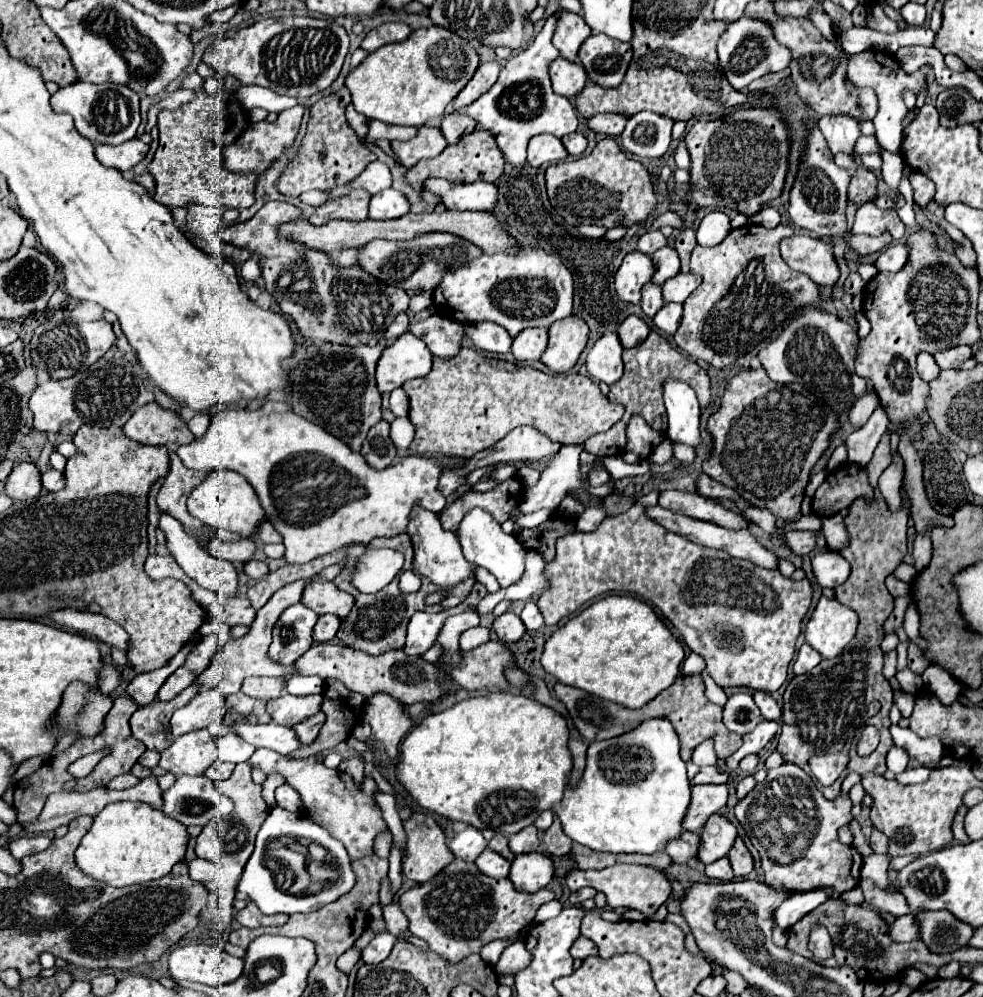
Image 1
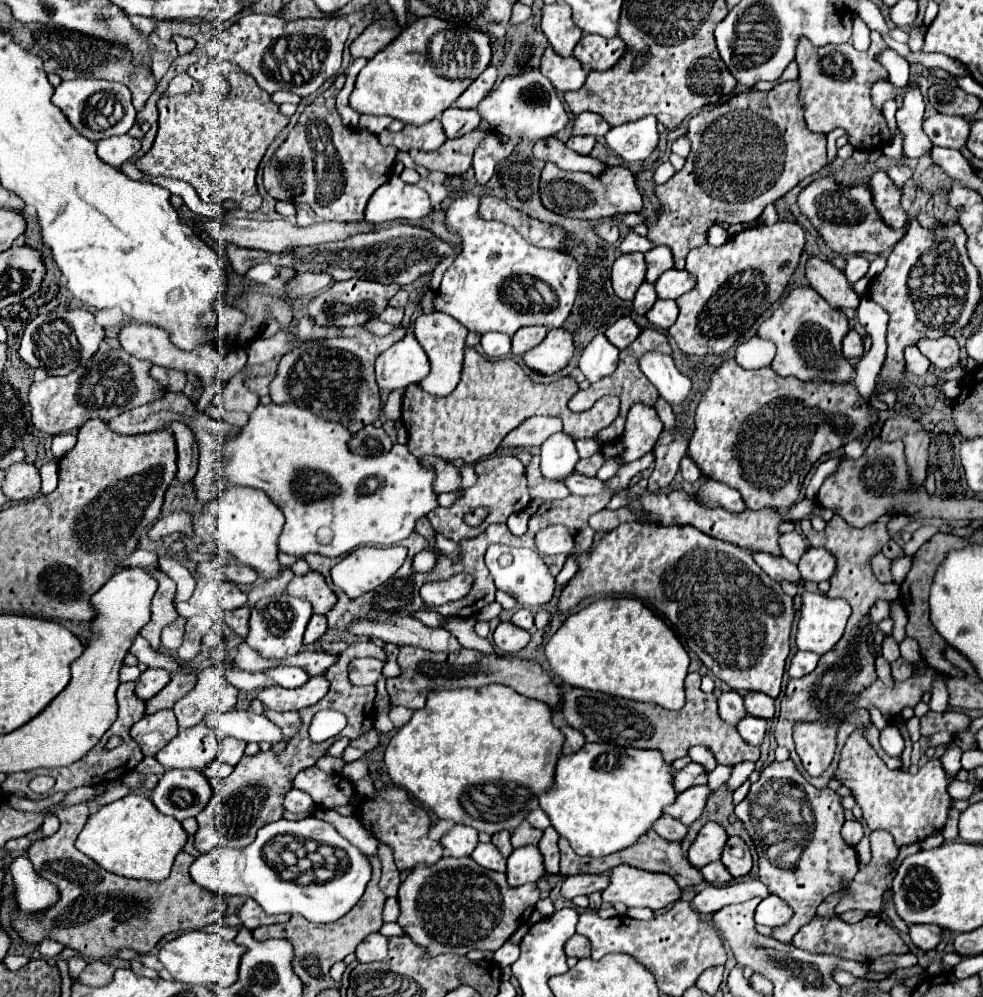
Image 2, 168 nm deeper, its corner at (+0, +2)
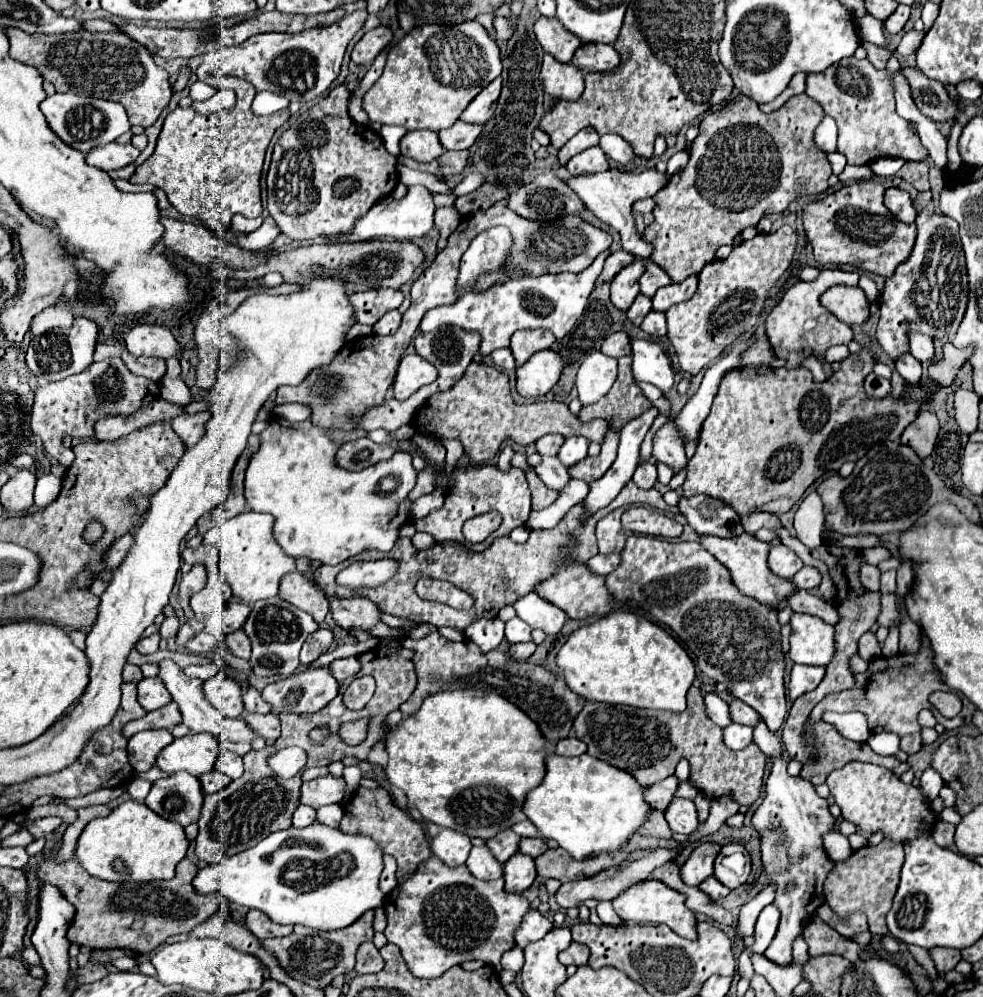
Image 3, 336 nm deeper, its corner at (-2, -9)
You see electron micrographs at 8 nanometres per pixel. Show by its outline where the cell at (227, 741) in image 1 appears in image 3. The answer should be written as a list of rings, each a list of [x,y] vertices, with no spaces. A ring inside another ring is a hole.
[[[231,750],[227,752],[221,752],[217,764],[215,764],[215,770],[227,774],[229,778],[241,778],[243,776],[243,758]]]

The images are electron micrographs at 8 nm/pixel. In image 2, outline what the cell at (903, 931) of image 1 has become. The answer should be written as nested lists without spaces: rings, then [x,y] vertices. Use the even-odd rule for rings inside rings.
[[[911,925],[909,937],[921,951],[933,951],[941,943],[943,929],[937,925]]]

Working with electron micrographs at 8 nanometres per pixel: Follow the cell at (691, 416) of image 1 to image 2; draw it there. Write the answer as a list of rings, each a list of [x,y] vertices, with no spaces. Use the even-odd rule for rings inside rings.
[[[647,351],[639,357],[639,369],[657,387],[659,395],[671,405],[683,403],[689,397],[691,379],[675,367],[671,355]]]

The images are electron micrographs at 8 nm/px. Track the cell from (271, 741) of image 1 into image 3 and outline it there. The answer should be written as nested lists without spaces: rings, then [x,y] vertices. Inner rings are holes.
[[[161,660],[159,662],[159,678],[163,680],[165,688],[169,690],[169,694],[173,696],[173,700],[179,704],[179,710],[183,714],[183,722],[193,730],[193,732],[211,732],[215,734],[215,738],[219,740],[225,740],[229,738],[231,742],[255,742],[257,738],[261,738],[257,732],[253,732],[253,728],[249,724],[245,724],[241,718],[237,720],[231,720],[231,718],[225,718],[221,712],[217,712],[215,708],[211,708],[211,702],[205,700],[203,696],[203,690],[201,690],[201,684],[197,678],[189,678],[183,668],[179,668],[173,660]]]

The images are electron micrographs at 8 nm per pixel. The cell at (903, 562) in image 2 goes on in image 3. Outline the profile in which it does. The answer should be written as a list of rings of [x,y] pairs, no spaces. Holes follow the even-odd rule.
[[[887,570],[883,572],[881,576],[881,594],[889,594],[889,592],[895,592],[897,590],[897,582],[895,582],[895,570]]]

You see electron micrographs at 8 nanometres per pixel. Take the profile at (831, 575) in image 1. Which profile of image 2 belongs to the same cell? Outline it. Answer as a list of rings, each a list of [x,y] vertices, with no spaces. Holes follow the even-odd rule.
[[[807,549],[805,555],[801,557],[799,561],[799,571],[801,571],[801,577],[807,579],[807,581],[825,581],[833,575],[833,569],[835,569],[835,561],[833,561],[833,555],[825,549]]]

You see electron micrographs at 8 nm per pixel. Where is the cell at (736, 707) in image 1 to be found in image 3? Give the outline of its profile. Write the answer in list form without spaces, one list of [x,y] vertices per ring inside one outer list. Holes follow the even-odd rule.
[[[707,694],[705,696],[705,704],[707,704],[707,712],[709,712],[709,718],[721,726],[721,728],[727,728],[727,724],[731,724],[731,714],[729,714],[729,708],[727,708],[727,702],[723,698],[719,698],[717,694]]]

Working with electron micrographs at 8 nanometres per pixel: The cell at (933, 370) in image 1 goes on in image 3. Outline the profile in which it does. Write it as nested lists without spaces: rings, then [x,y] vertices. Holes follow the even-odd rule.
[[[911,354],[899,356],[897,362],[895,362],[895,366],[897,366],[897,372],[903,376],[903,380],[907,384],[917,384],[921,380],[921,374],[923,374],[921,362],[915,360]]]

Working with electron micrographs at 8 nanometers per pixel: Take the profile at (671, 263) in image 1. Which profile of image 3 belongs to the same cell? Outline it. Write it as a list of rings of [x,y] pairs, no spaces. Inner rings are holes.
[[[647,262],[647,270],[641,276],[641,294],[651,298],[661,286],[667,286],[667,284],[671,284],[671,278],[667,276],[667,272],[659,268],[655,262]]]

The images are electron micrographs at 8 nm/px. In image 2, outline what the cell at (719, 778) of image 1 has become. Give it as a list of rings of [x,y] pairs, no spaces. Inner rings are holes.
[[[693,761],[679,771],[673,771],[673,789],[677,793],[681,793],[693,785],[705,785],[705,783],[707,783],[707,773],[703,771],[701,765],[697,765]]]

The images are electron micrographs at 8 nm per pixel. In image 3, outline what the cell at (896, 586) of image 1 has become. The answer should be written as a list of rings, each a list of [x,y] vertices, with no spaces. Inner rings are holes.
[[[865,564],[861,568],[861,582],[869,590],[879,590],[879,580],[881,580],[881,570],[877,566]]]

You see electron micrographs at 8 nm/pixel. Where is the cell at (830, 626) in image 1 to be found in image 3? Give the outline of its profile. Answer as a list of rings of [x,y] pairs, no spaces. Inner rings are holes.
[[[793,614],[791,616],[791,650],[789,658],[795,664],[809,664],[809,666],[827,666],[835,654],[835,626],[819,620],[811,614]]]

